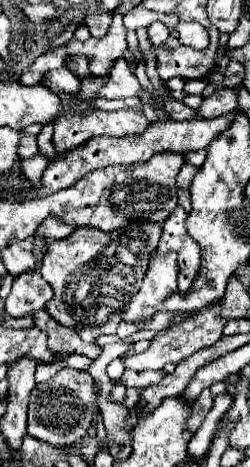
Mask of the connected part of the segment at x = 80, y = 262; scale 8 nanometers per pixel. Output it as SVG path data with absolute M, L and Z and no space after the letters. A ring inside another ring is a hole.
M133 221L131 225L123 227L123 229L115 229L115 231L99 231L93 227L77 227L69 237L59 239L59 241L49 241L45 257L43 257L43 279L53 287L55 297L47 303L47 313L61 325L65 327L73 327L83 341L91 343L95 341L99 335L109 335L115 333L119 323L123 321L123 309L127 307L127 301L131 301L131 297L139 291L143 275L147 271L147 263L149 257L153 253L153 249L159 243L161 237L161 223L137 223ZM101 303L109 303L109 319L101 321Z

